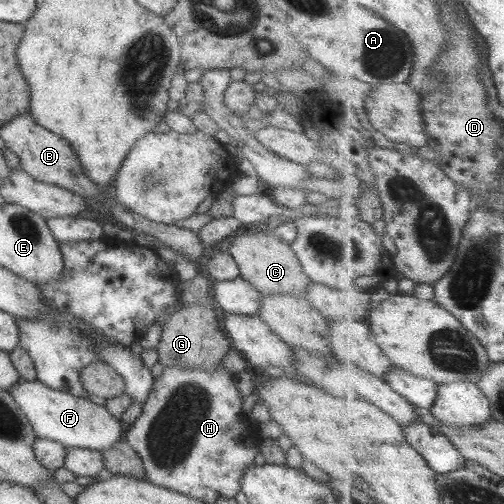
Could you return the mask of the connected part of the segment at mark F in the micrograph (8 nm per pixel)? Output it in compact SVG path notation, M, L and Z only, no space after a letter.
M22 379L11 385L7 391L23 411L36 438L54 440L64 447L98 451L109 448L121 438L120 420L111 416L104 406L94 404L87 398L79 398L68 392L49 388L37 380Z

